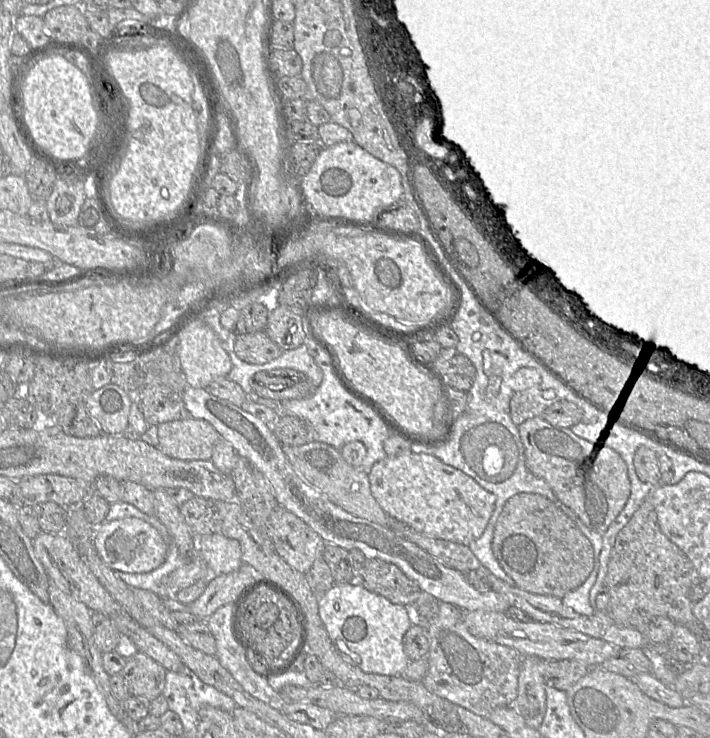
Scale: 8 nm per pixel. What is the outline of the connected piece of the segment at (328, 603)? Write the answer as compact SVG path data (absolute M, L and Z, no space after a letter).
M334 584L331 589L319 598L319 614L339 655L349 664L356 666L367 673L385 676L402 675L411 661L407 657L403 639L411 627L412 607L394 604L384 596L371 592L362 584Z

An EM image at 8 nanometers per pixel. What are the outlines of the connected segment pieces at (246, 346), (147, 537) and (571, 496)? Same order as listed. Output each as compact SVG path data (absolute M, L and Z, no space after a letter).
M265 331L235 336L234 351L241 360L254 365L268 363L283 352Z
M135 517L100 524L94 531L94 546L107 566L126 573L150 572L165 561L167 554L167 543L158 530Z
M541 417L526 420L518 429L527 468L543 479L589 529L604 535L631 494L627 465L621 454L607 445L576 436L570 428L553 426Z

